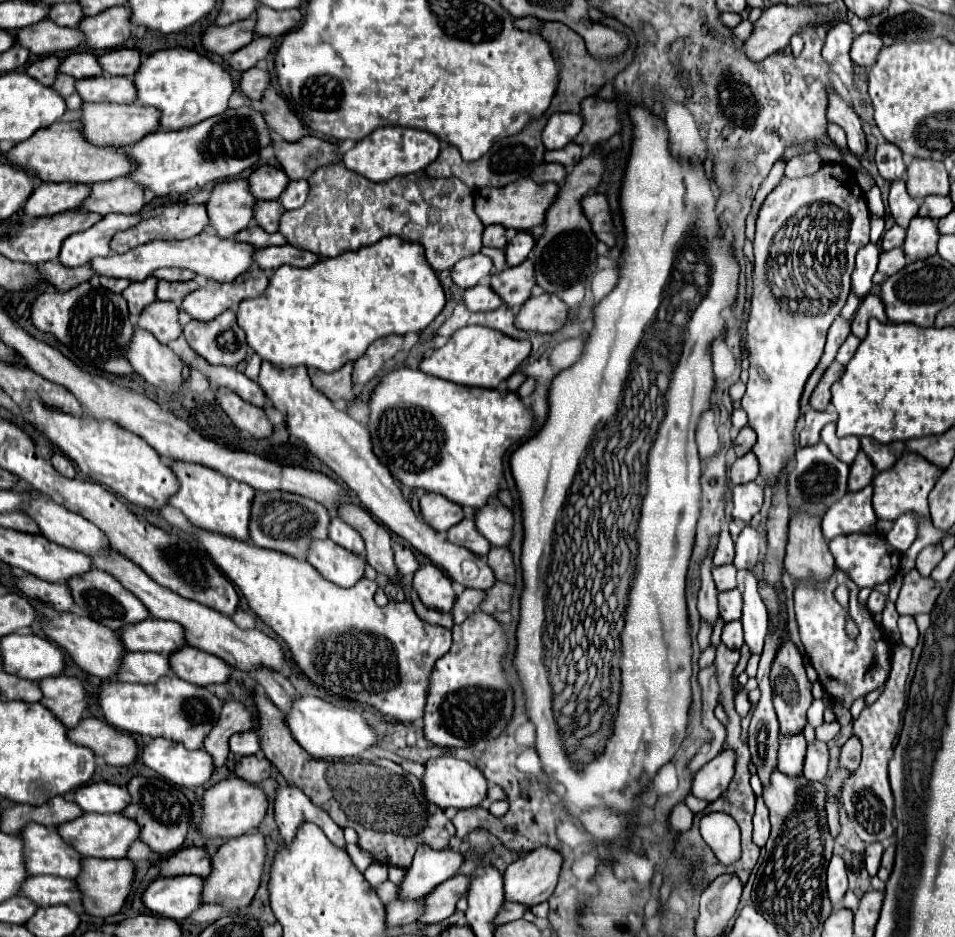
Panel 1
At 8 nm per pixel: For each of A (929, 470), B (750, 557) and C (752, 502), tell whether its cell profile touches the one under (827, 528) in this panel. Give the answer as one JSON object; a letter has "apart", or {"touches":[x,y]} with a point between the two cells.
{"A":{"touches":[872,504]},"B":"apart","C":"apart"}

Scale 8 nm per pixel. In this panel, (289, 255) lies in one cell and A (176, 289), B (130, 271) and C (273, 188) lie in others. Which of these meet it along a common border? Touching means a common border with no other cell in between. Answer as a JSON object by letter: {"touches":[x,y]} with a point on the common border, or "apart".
{"A":"apart","B":{"touches":[253,256]},"C":"apart"}

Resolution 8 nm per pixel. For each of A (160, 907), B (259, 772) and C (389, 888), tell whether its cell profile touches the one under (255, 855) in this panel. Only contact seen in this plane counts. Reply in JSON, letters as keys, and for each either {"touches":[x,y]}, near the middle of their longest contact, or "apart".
{"A":{"touches":[201,891]},"B":"apart","C":"apart"}

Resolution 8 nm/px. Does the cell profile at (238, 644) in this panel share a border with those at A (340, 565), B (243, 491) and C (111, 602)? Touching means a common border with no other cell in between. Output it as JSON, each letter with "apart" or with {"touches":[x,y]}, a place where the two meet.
{"A":"apart","B":"apart","C":{"touches":[125,588]}}

